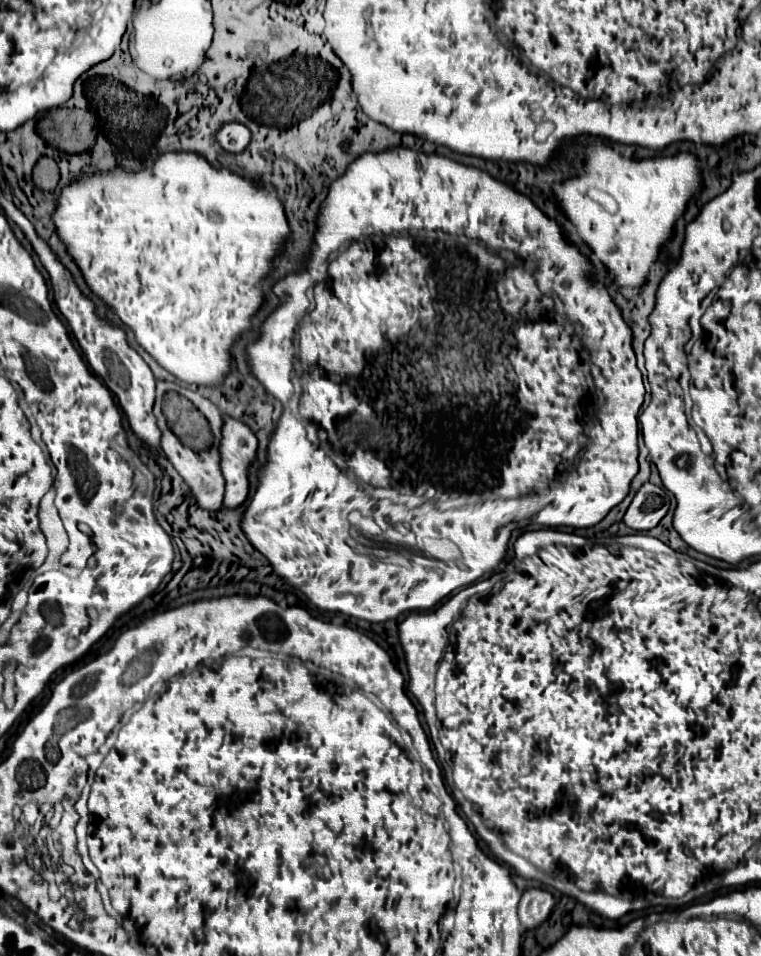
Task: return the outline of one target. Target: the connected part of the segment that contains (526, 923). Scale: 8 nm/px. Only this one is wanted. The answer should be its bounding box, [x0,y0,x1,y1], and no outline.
[518,889,554,929]

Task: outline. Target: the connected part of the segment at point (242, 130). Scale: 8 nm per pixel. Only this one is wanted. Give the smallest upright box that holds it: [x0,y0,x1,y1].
[218,123,250,153]

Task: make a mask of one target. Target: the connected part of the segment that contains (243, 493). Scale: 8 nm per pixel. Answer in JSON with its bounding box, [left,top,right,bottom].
[222,415,258,509]

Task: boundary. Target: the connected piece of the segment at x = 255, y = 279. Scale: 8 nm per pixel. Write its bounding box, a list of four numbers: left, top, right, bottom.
[52,151,292,385]

